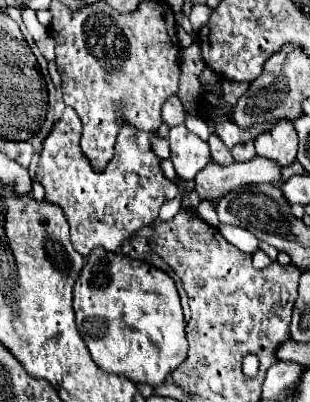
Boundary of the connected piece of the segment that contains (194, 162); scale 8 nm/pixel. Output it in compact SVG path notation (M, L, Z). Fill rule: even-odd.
M184 124L170 130L170 158L174 162L176 174L184 180L194 180L194 176L210 162L208 144L196 134L188 132Z

